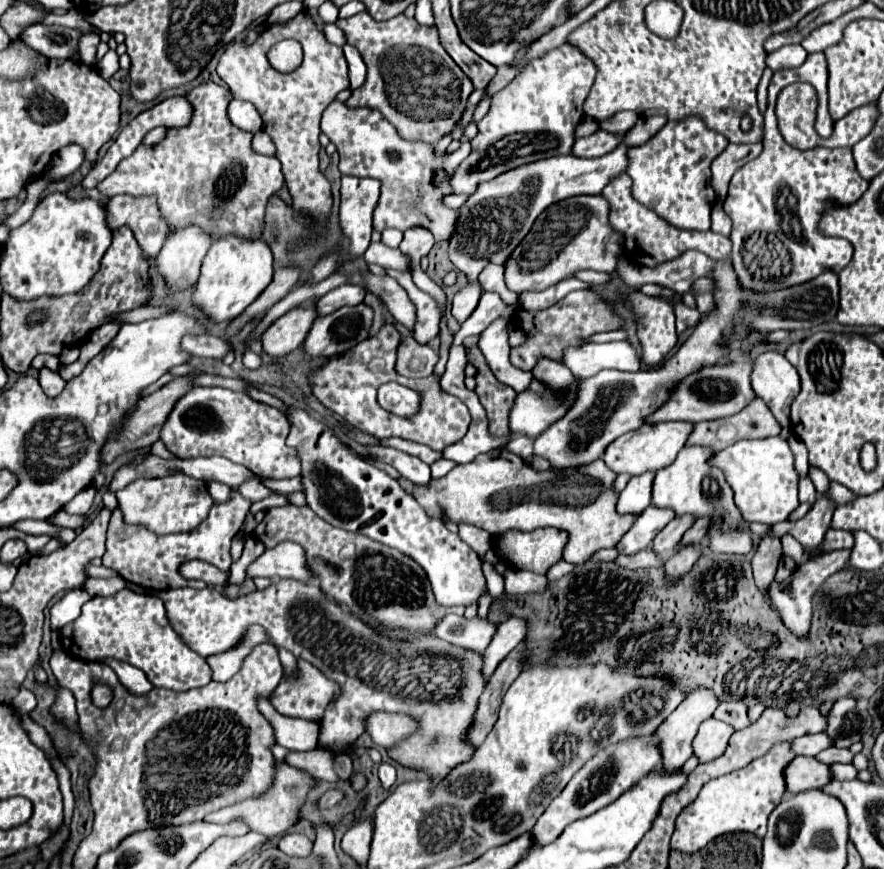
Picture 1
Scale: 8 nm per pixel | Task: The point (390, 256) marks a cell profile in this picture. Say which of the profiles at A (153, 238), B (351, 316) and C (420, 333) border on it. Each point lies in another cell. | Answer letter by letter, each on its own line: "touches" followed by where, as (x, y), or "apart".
A: apart
B: apart
C: touches (399, 271)

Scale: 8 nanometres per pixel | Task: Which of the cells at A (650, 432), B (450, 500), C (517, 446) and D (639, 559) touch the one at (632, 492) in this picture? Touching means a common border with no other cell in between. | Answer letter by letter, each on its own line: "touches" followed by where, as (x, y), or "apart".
A: touches (644, 473)
B: touches (620, 513)
C: apart
D: apart

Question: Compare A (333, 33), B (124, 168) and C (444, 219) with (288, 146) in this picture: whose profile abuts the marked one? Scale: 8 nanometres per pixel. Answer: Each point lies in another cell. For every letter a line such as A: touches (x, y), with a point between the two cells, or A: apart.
A: touches (330, 41)
B: touches (280, 168)
C: touches (322, 113)

